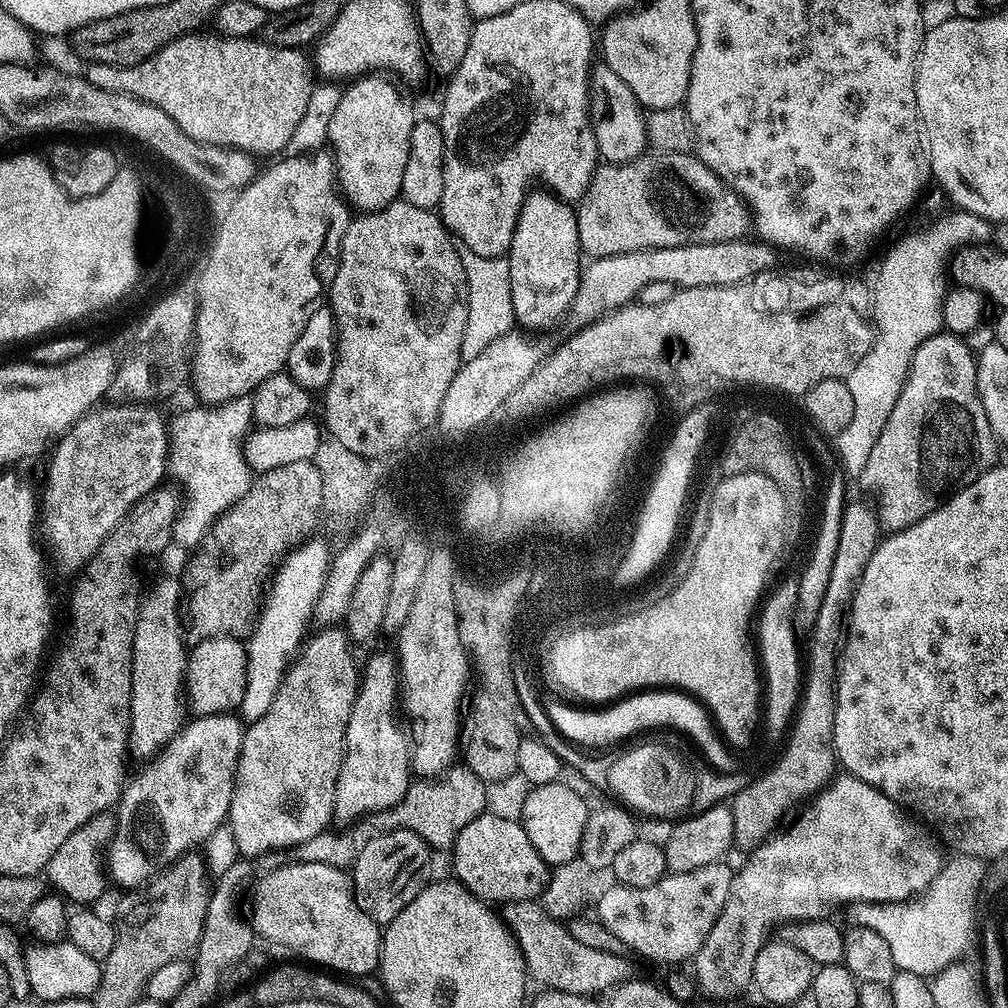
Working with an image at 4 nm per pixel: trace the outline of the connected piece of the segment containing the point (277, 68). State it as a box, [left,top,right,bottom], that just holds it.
[82,34,314,158]

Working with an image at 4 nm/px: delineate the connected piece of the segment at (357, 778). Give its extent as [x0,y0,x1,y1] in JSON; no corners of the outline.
[332,656,410,825]

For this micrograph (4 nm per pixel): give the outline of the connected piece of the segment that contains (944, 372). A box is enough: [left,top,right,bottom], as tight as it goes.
[858,334,998,533]

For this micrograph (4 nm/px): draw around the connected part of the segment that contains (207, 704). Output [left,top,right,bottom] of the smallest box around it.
[183,636,247,717]

